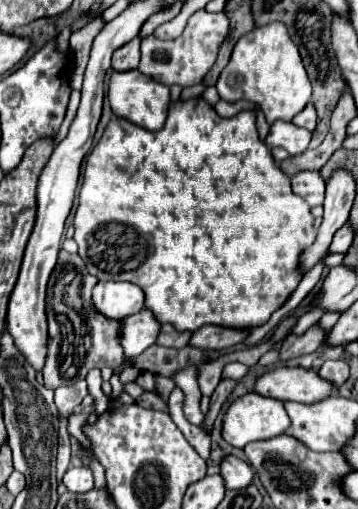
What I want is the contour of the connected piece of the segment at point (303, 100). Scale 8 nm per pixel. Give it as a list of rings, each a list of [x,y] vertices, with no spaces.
[[[271,23],[255,27],[251,33],[243,35],[233,49],[229,65],[217,81],[217,91],[221,99],[229,103],[239,99],[257,103],[269,125],[277,119],[291,121],[309,103],[311,83],[307,81],[307,71],[295,43],[287,33],[287,27]]]

